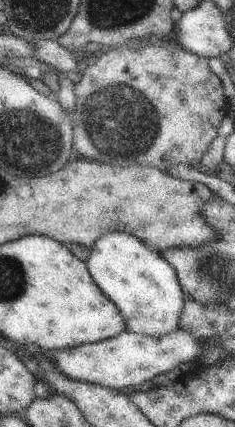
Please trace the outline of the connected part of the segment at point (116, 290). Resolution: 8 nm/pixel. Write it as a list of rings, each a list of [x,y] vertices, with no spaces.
[[[112,232],[96,240],[85,263],[96,286],[120,310],[126,332],[160,338],[178,330],[184,293],[176,269],[157,250],[142,244],[140,238]]]

